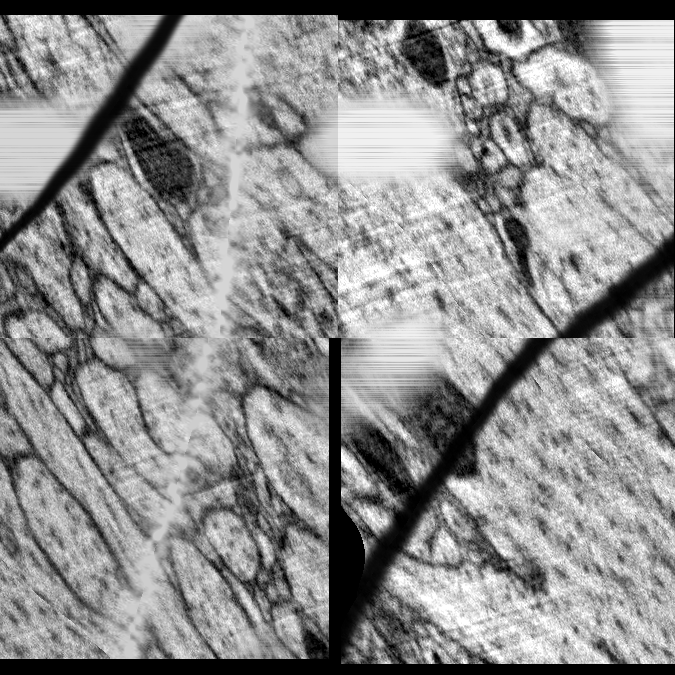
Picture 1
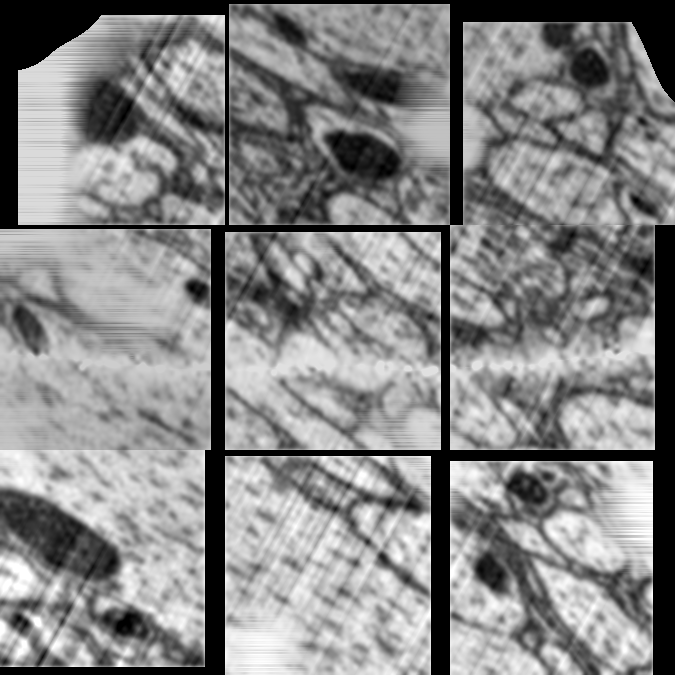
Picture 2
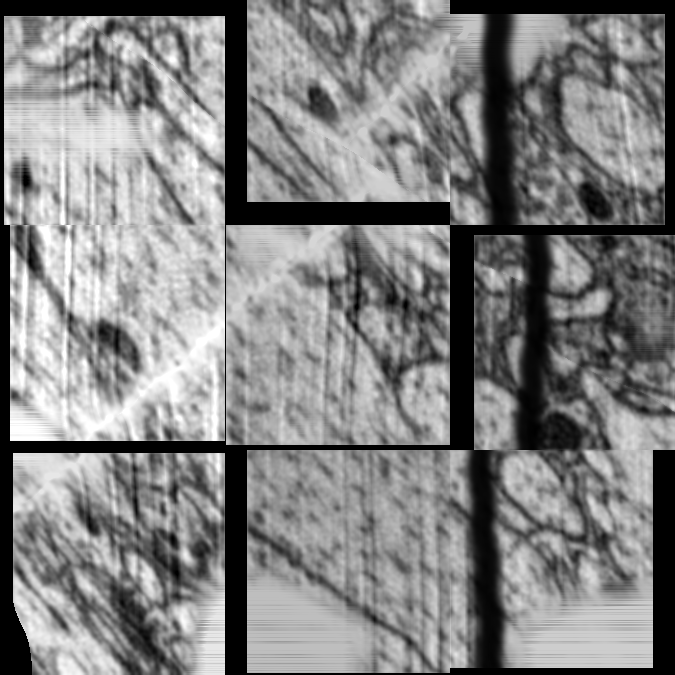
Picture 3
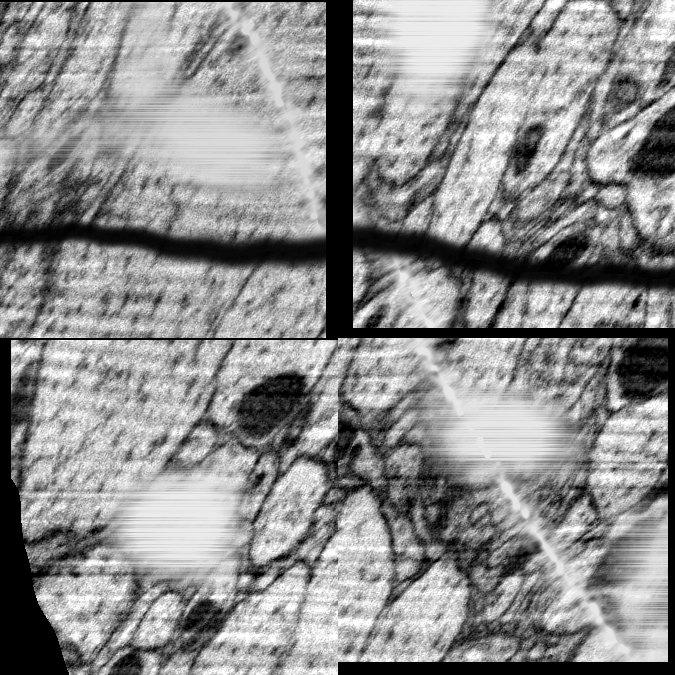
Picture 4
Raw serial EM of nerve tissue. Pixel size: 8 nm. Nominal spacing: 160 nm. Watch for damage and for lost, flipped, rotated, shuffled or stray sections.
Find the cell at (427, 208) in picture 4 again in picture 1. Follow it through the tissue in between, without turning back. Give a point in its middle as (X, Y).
(37, 365)

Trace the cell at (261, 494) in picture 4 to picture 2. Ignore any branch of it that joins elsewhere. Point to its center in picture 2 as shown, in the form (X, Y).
(527, 538)

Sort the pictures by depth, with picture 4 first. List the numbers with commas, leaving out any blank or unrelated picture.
4, 3, 2, 1

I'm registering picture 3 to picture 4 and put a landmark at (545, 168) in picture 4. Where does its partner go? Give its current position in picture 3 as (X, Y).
(339, 81)

